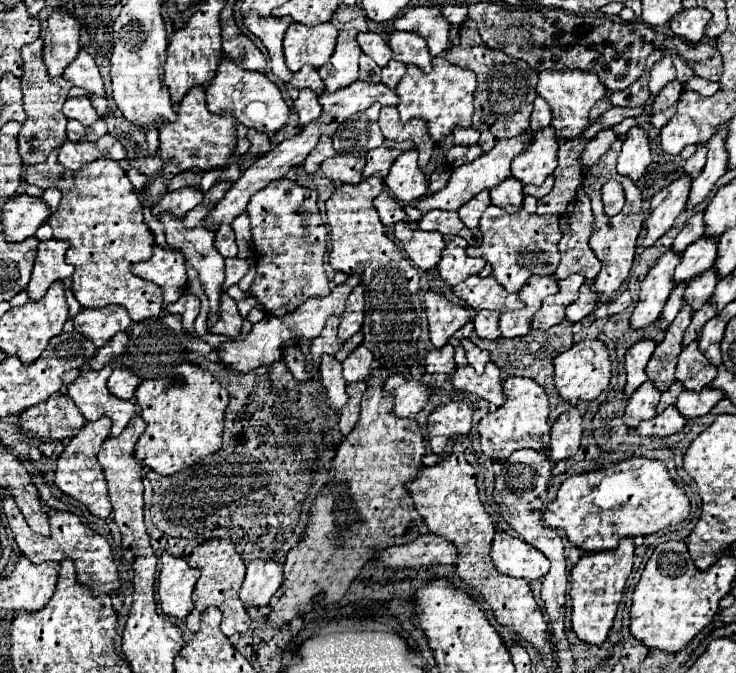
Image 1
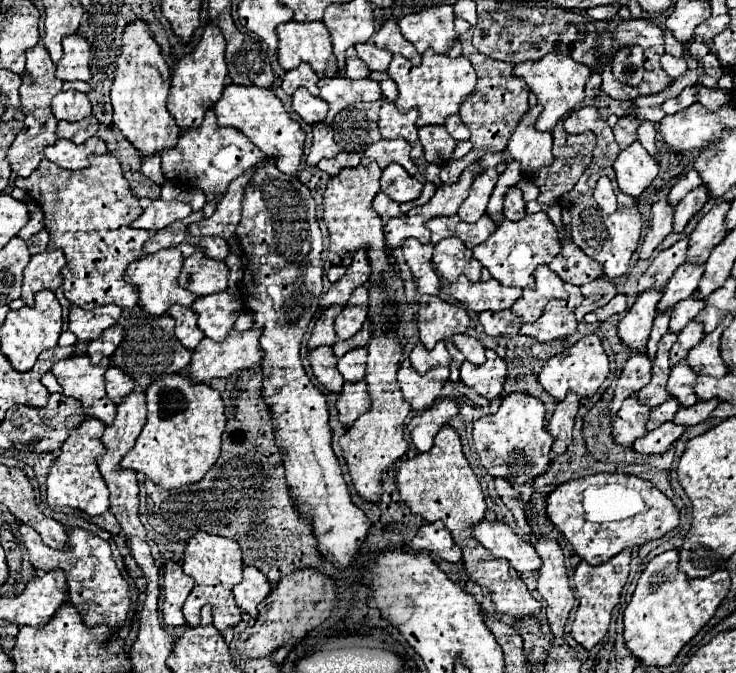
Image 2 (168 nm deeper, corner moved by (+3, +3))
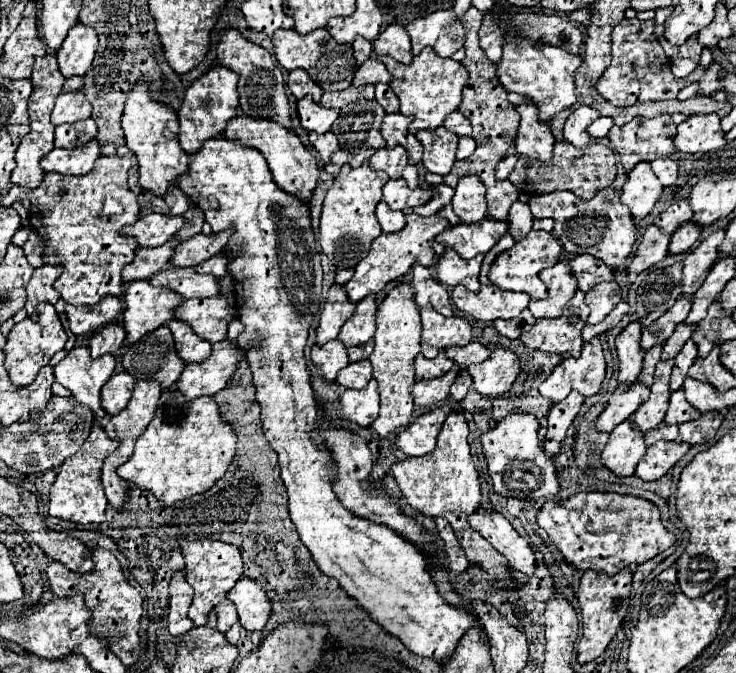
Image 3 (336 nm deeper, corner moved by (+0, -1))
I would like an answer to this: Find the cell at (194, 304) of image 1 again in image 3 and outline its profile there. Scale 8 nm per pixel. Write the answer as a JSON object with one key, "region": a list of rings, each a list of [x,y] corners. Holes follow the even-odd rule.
{"region":[[[173,318],[169,322],[169,330],[173,332],[175,348],[177,348],[177,352],[183,358],[185,364],[189,364],[189,362],[201,362],[201,360],[205,360],[211,354],[211,342],[201,340],[193,332],[193,328],[189,328],[189,324]]]}

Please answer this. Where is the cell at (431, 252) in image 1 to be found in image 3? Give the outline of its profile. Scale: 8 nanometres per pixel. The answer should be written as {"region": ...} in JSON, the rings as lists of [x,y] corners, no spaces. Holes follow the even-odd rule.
{"region":[[[415,264],[413,266],[413,288],[415,288],[415,302],[417,306],[425,306],[431,304],[439,314],[443,316],[453,316],[451,312],[451,300],[449,300],[449,292],[445,290],[445,286],[435,280],[431,276],[431,272],[421,266]]]}

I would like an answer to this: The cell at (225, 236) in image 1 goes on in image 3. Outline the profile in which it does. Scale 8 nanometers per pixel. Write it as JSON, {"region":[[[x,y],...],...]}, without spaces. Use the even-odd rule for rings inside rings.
{"region":[[[217,254],[211,256],[209,260],[205,260],[205,264],[197,266],[197,272],[205,272],[205,274],[213,274],[213,276],[227,276],[227,260],[225,254]]]}

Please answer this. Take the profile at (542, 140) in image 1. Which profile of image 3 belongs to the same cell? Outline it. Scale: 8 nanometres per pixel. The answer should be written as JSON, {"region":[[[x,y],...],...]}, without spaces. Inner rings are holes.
{"region":[[[519,104],[517,110],[521,114],[521,124],[519,124],[519,134],[515,138],[515,152],[519,156],[529,156],[541,162],[549,162],[555,144],[551,128],[539,122],[539,112],[535,104]]]}

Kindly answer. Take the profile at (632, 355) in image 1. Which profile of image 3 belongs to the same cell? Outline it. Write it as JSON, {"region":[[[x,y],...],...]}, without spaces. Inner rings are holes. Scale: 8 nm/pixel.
{"region":[[[633,382],[631,386],[625,386],[625,384],[617,386],[617,390],[607,400],[605,410],[595,422],[597,430],[611,432],[617,424],[627,420],[647,398],[649,398],[649,388],[643,386],[641,382]]]}

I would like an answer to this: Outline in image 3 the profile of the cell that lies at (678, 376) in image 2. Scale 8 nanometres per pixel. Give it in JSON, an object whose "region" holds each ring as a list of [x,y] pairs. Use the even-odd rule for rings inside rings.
{"region":[[[675,390],[671,392],[669,398],[669,410],[665,416],[667,424],[683,424],[687,420],[697,420],[701,416],[701,412],[697,412],[697,408],[693,408],[687,400],[685,400],[685,390]]]}

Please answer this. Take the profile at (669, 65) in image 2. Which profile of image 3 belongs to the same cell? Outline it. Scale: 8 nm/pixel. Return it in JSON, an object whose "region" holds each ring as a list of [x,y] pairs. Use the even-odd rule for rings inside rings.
{"region":[[[677,58],[677,60],[671,62],[671,72],[673,72],[673,76],[677,76],[677,78],[689,76],[695,68],[697,68],[697,62],[695,62],[695,60],[681,60],[681,58]]]}

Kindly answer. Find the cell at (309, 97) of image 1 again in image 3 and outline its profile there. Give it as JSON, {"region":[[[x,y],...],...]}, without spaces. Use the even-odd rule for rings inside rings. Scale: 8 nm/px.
{"region":[[[305,96],[297,102],[297,114],[301,118],[301,126],[307,132],[323,134],[323,132],[331,130],[333,122],[339,116],[339,110],[337,108],[323,108],[321,104],[313,102],[311,96]]]}

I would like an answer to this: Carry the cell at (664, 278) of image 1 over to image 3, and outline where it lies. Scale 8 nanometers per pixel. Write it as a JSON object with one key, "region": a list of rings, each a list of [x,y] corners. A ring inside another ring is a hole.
{"region":[[[633,320],[615,340],[619,354],[619,382],[623,384],[633,384],[643,368],[645,350],[641,348],[641,330],[641,322]]]}

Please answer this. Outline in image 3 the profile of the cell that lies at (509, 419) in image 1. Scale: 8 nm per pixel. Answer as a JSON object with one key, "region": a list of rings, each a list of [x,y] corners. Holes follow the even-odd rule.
{"region":[[[507,414],[495,428],[481,434],[483,454],[487,460],[493,488],[501,496],[515,496],[523,500],[555,496],[559,492],[557,472],[553,460],[543,452],[539,440],[539,422],[533,414]]]}

